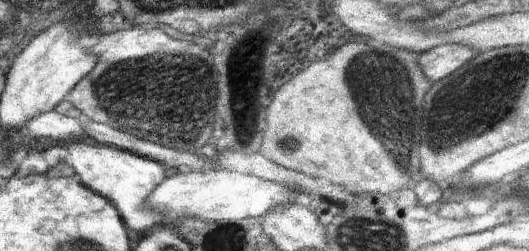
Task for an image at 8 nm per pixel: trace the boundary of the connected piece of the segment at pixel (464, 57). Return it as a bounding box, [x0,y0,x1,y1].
[417,44,474,83]

